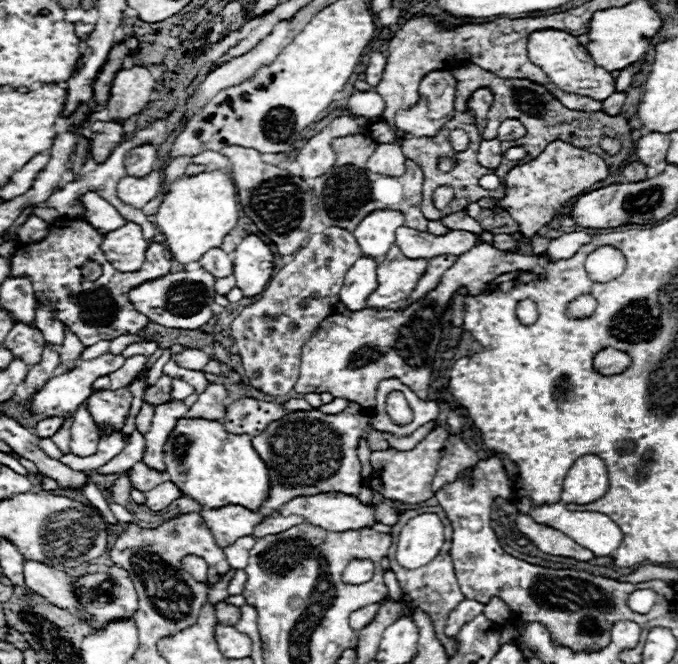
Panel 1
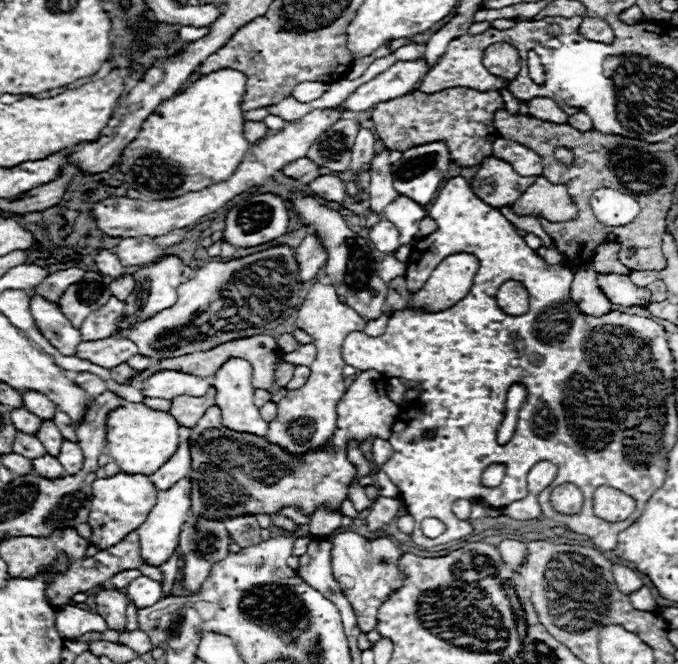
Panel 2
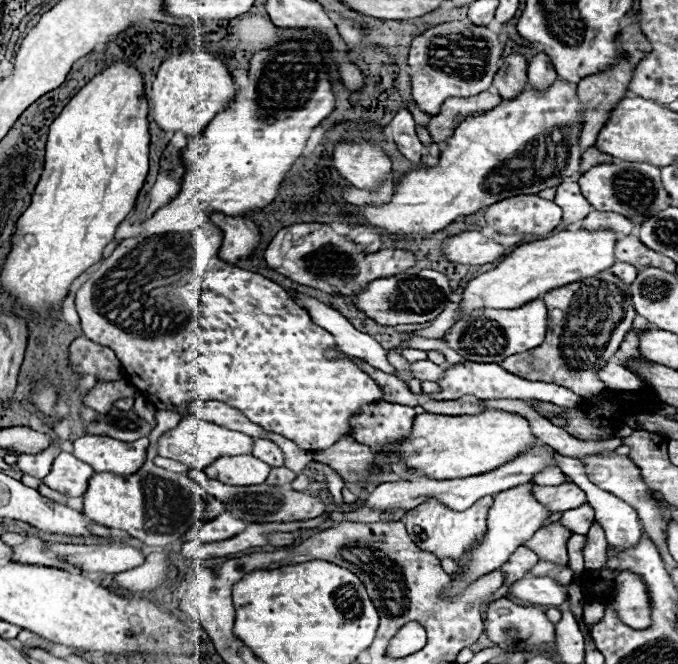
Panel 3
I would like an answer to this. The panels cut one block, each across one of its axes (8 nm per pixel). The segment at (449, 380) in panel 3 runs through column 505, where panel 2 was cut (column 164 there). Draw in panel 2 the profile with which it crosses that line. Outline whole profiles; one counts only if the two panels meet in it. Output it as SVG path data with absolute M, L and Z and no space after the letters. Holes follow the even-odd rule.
M158 370L148 376L142 384L142 394L148 398L166 398L176 396L204 396L210 388L210 378L192 376L178 370Z

